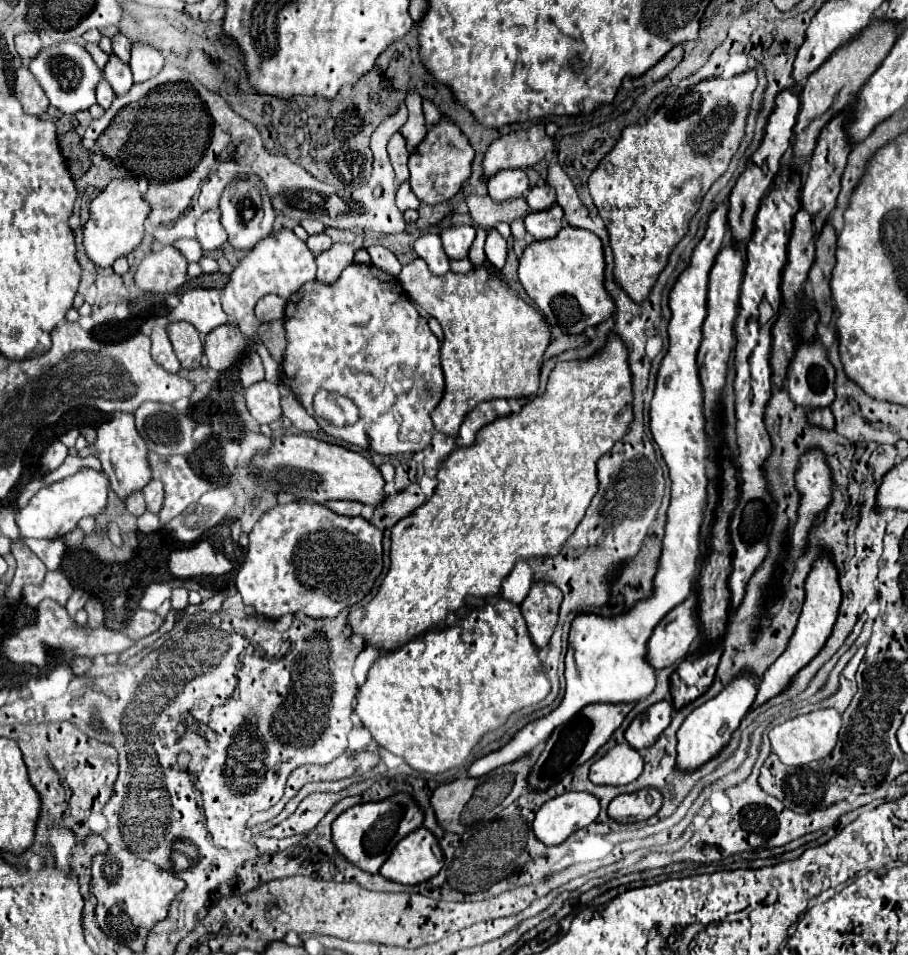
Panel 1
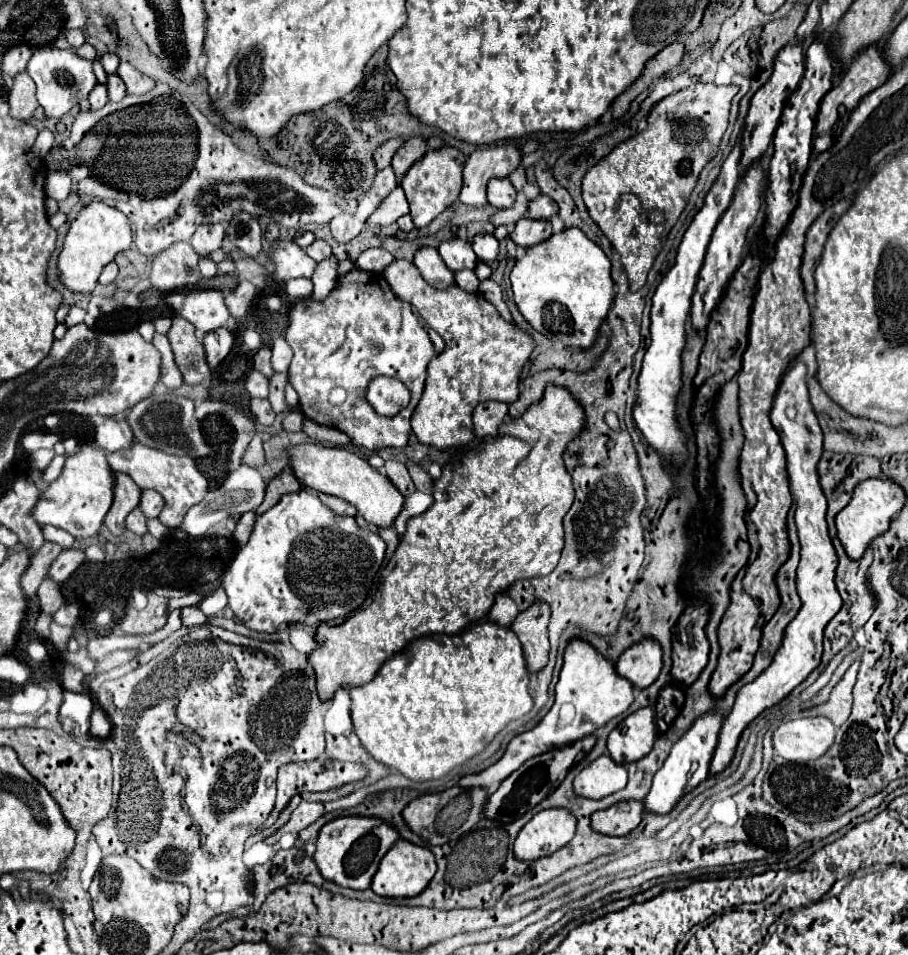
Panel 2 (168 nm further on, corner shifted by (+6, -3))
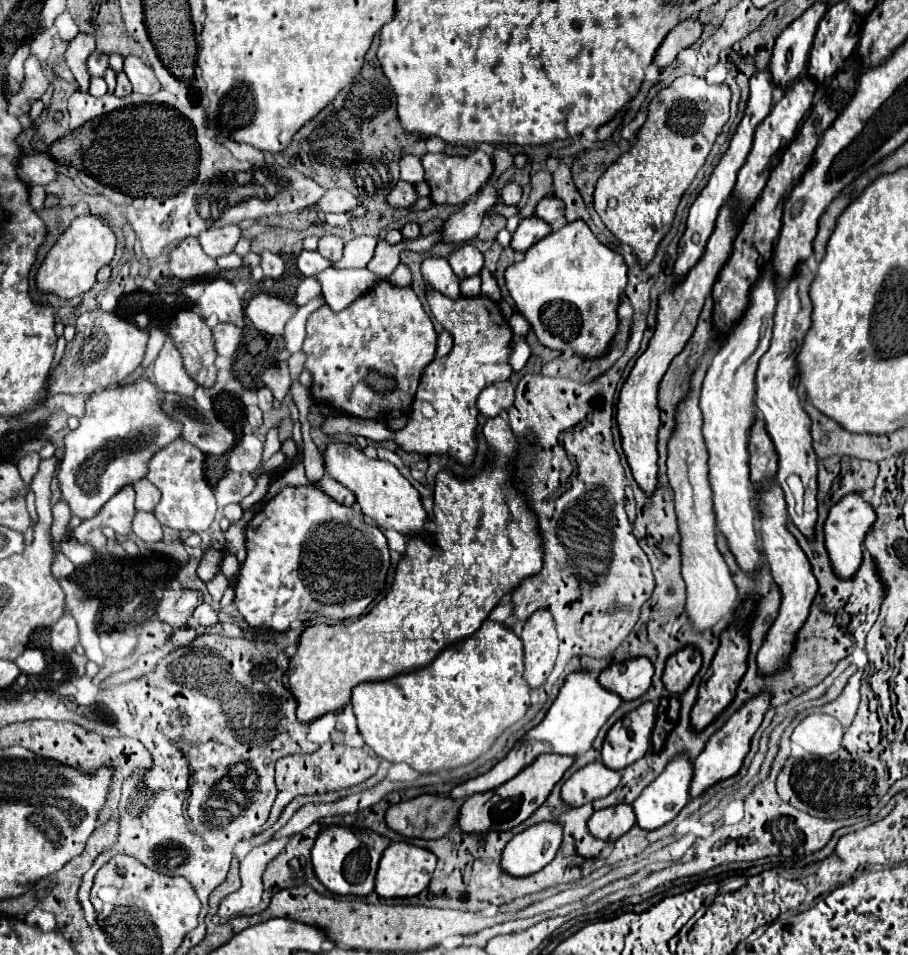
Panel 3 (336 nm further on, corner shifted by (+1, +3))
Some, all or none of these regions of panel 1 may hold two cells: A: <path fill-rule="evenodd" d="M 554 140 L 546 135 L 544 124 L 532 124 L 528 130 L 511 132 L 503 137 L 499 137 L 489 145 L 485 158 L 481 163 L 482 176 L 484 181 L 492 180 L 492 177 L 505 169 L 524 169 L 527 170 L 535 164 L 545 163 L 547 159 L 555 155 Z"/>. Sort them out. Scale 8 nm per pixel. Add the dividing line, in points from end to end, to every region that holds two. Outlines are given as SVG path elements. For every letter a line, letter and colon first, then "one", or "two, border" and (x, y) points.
A: one

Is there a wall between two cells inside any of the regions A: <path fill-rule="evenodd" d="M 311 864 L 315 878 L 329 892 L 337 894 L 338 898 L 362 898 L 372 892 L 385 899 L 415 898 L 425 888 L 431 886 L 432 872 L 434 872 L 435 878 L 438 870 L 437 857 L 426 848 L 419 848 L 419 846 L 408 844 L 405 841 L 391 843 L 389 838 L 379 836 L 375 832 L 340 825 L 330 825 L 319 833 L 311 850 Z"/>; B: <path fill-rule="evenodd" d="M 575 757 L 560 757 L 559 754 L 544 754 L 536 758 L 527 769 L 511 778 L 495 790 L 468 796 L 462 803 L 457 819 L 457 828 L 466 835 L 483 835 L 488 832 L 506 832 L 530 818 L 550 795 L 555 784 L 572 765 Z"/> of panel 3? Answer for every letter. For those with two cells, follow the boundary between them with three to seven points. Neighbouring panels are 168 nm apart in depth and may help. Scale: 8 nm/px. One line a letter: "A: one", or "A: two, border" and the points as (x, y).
A: two, border (390, 842), (381, 853), (381, 858), (378, 862), (374, 877), (374, 891)
B: one

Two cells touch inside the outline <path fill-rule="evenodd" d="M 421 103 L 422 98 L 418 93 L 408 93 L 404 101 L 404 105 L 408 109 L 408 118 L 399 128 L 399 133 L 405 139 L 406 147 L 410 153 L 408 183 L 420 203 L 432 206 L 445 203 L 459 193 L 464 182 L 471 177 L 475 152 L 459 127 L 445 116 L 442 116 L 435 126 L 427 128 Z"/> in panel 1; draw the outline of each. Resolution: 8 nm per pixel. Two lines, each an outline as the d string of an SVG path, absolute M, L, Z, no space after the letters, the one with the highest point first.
M408 93L404 105L408 109L408 118L399 133L405 139L406 147L410 154L414 154L417 147L425 140L428 128L423 118L422 98L418 93Z
M442 116L435 126L428 128L425 140L419 144L414 154L409 156L408 171L410 178L408 183L413 194L420 203L425 203L427 206L449 201L459 193L464 182L471 177L474 156L474 149L467 137L463 135L455 123Z

